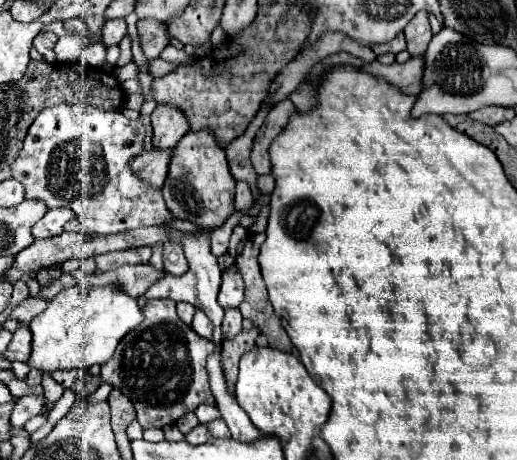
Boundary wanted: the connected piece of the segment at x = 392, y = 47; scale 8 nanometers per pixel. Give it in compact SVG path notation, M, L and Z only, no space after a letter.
M400 33L400 35L396 35L396 39L392 39L392 41L388 41L388 43L382 43L382 45L374 45L372 47L372 51L376 53L376 55L384 55L384 53L400 53L400 51L404 51L406 49L406 39L404 39L404 33Z

